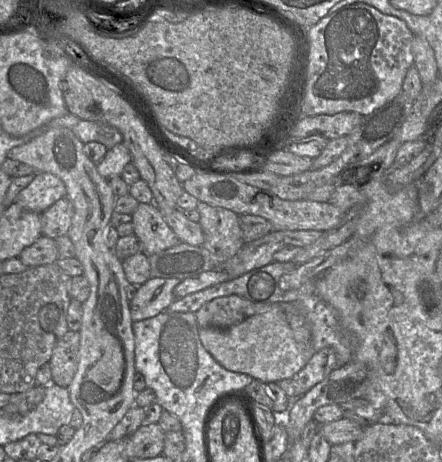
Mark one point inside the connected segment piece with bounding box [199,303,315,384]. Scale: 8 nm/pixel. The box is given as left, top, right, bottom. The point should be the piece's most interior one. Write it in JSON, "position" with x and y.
{"position":[262,346]}

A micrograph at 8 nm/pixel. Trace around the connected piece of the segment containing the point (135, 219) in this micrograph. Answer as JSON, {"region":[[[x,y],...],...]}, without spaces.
{"region":[[[139,203],[131,214],[133,232],[149,256],[177,245],[180,241],[154,203]]]}

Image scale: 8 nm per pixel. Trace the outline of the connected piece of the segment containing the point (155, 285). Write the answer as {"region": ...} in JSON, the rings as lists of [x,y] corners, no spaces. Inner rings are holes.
{"region":[[[149,278],[138,286],[138,290],[129,301],[132,321],[154,317],[166,310],[175,300],[174,288],[180,283],[176,278]]]}

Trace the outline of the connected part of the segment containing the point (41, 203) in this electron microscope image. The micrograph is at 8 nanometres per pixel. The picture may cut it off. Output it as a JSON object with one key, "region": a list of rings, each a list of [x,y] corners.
{"region":[[[35,172],[33,180],[17,194],[14,202],[30,211],[42,213],[65,196],[66,187],[59,177],[49,172]]]}

